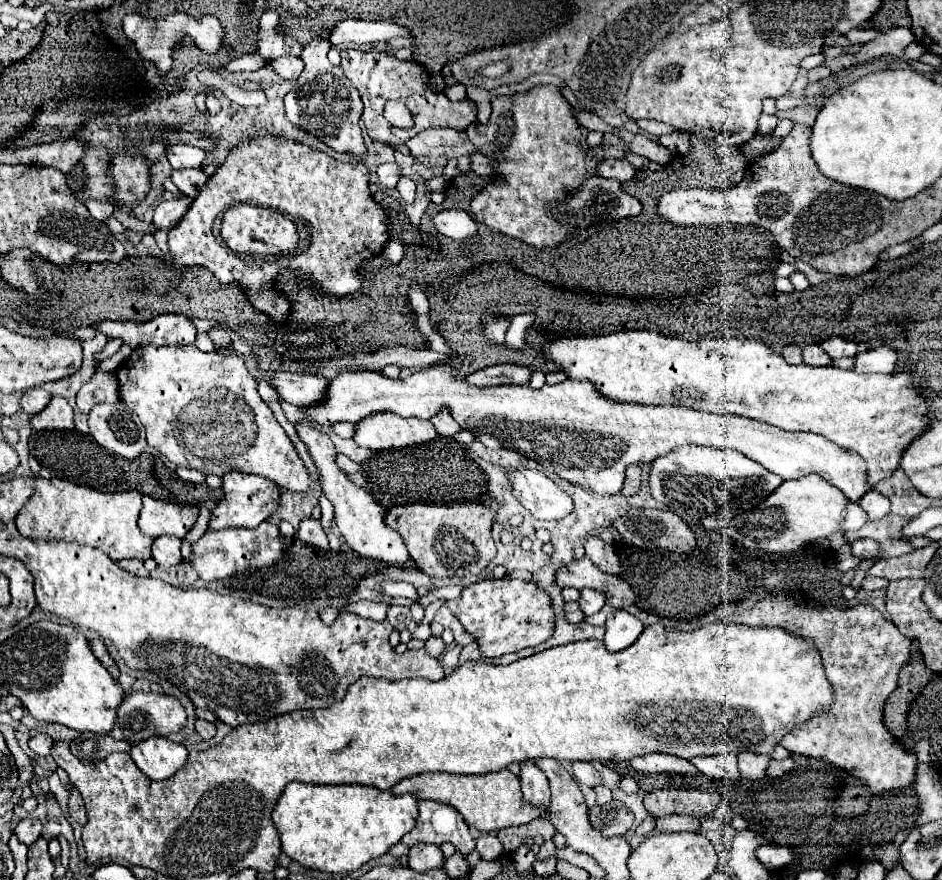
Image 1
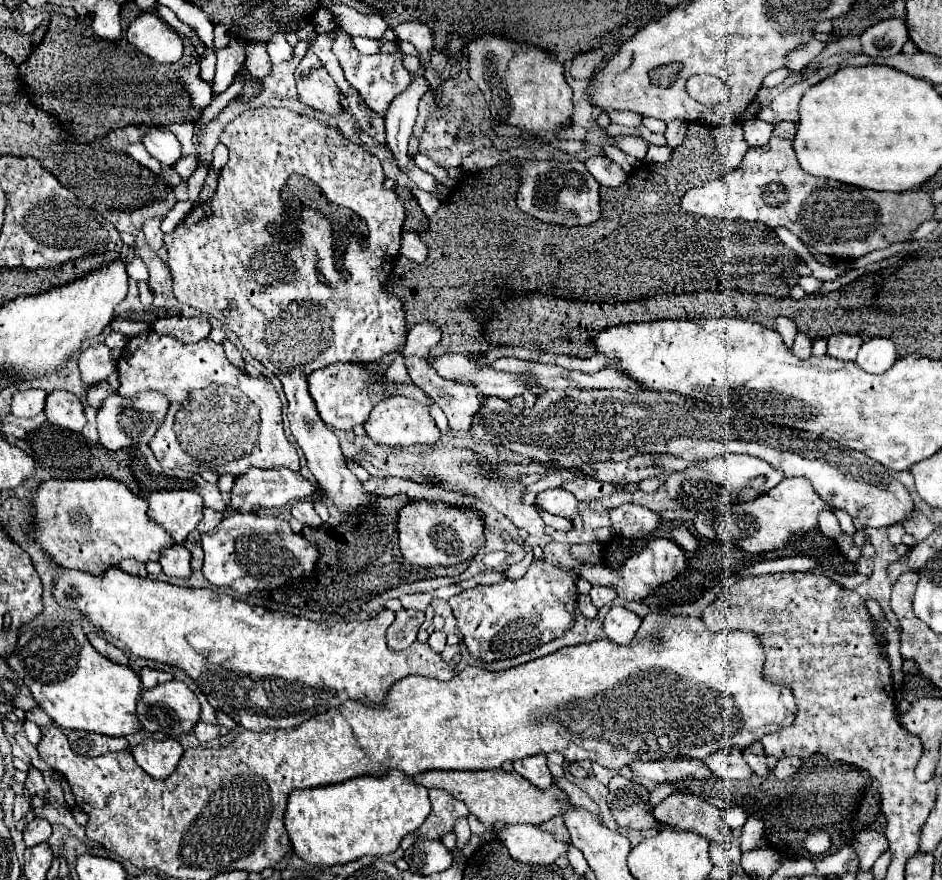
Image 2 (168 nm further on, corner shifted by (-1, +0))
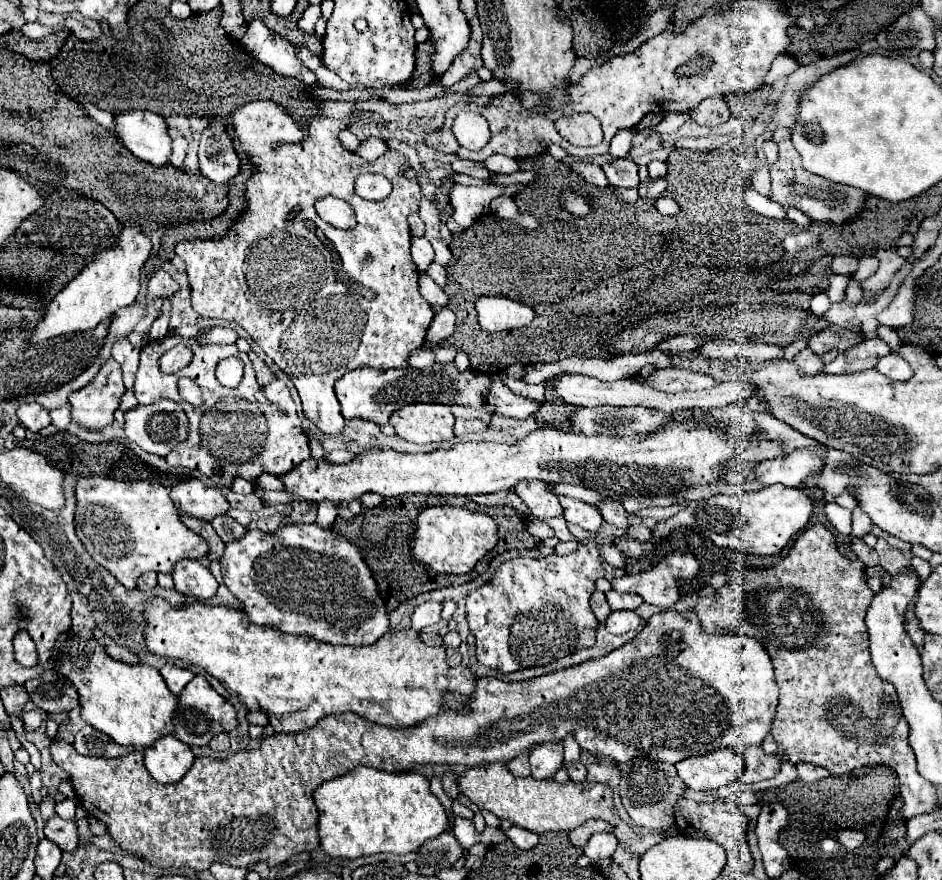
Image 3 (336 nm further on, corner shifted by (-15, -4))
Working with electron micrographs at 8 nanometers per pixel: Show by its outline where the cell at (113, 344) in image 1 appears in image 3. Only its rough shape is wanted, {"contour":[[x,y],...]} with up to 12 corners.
{"contour":[[110,359],[92,383],[70,395],[72,421],[110,425],[124,391]]}

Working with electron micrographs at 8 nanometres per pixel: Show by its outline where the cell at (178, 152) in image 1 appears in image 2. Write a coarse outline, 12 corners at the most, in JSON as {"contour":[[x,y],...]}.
{"contour":[[152,127],[142,137],[146,151],[166,167],[182,157],[168,129]]}

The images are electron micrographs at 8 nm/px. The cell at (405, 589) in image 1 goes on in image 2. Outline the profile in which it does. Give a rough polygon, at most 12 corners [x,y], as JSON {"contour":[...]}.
{"contour":[[546,561],[448,599],[482,661],[574,625],[576,575]]}

